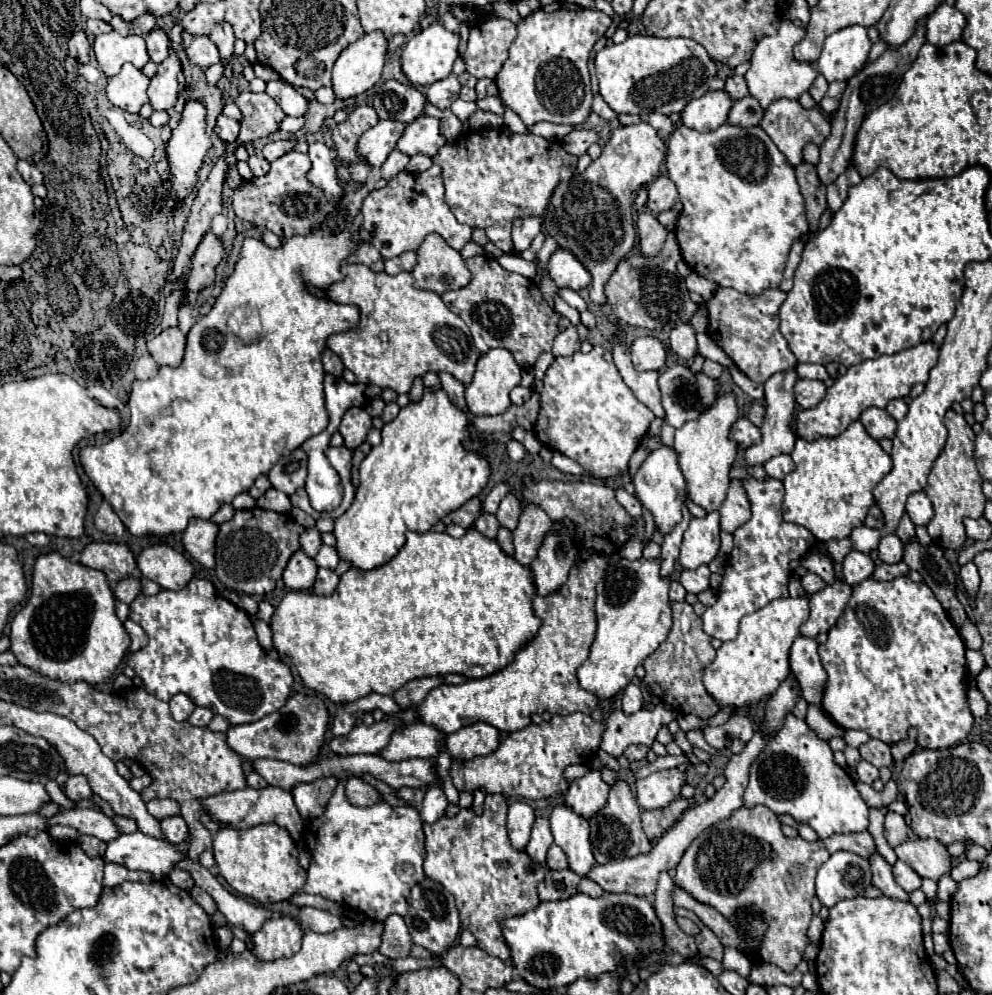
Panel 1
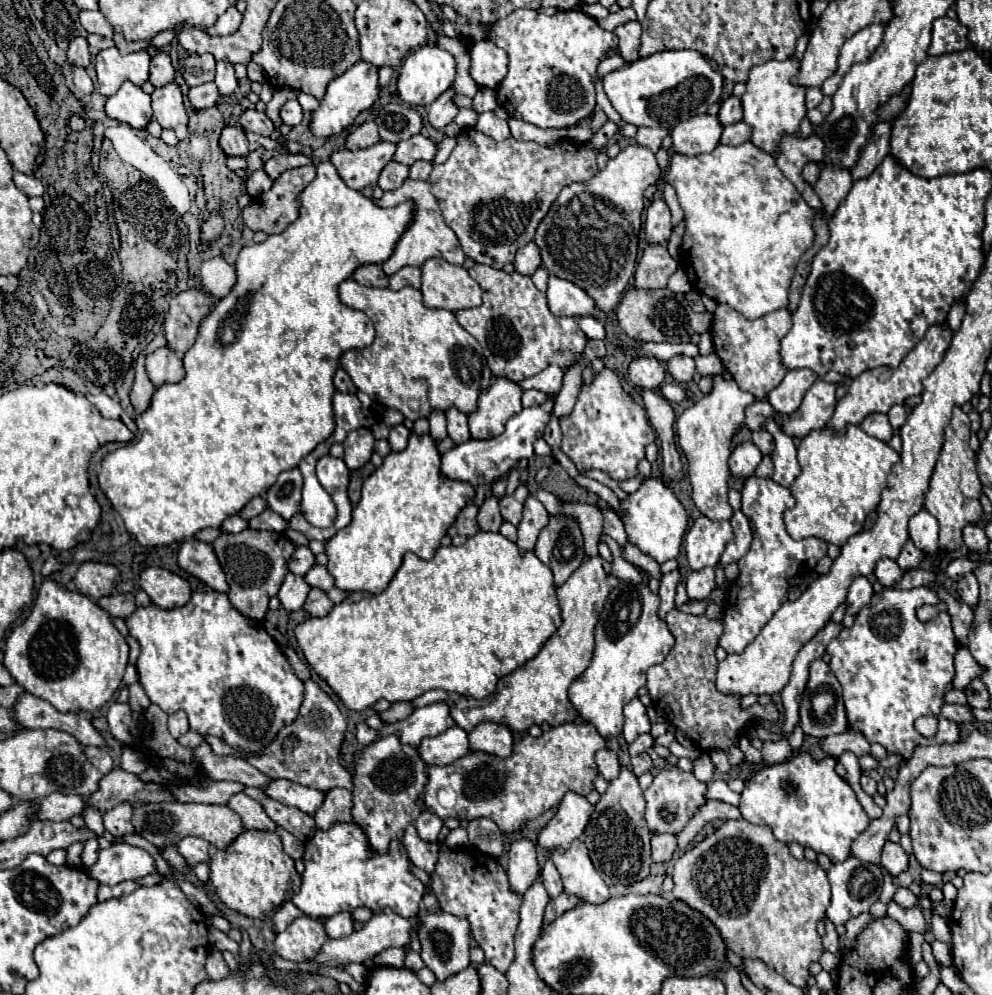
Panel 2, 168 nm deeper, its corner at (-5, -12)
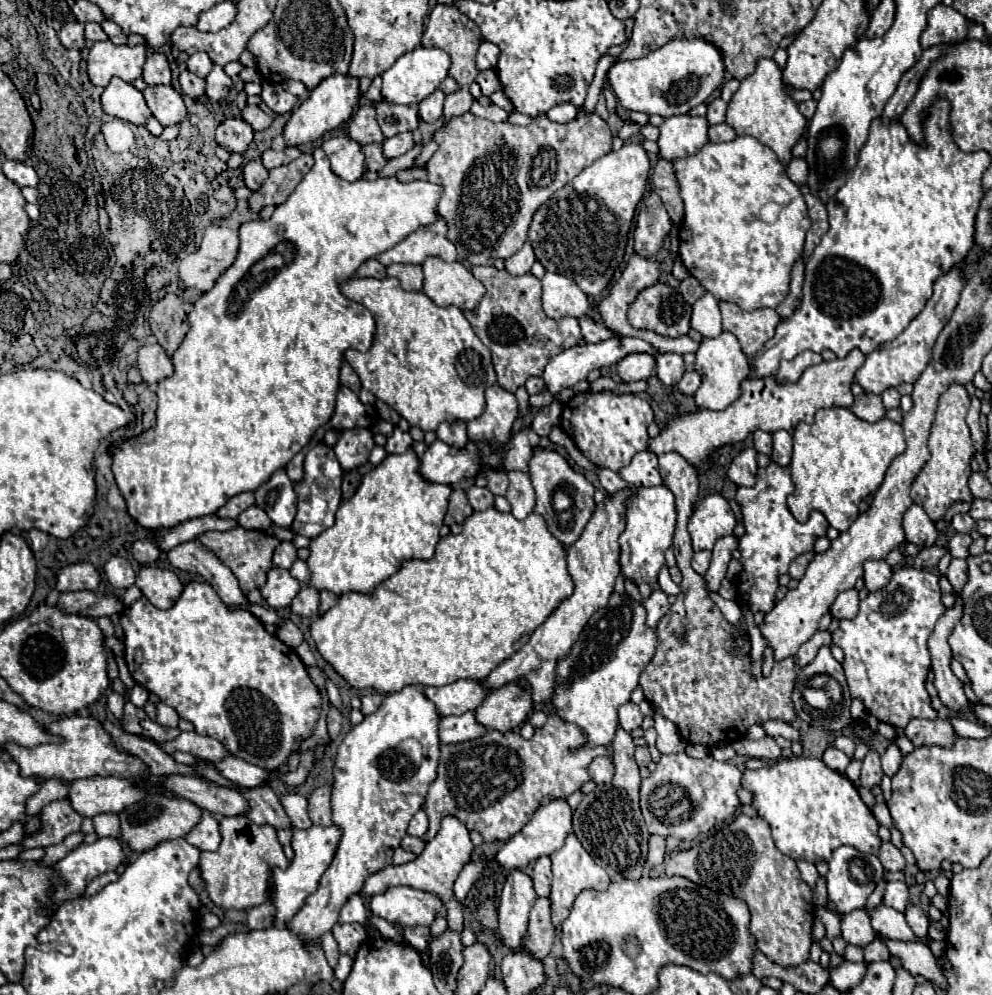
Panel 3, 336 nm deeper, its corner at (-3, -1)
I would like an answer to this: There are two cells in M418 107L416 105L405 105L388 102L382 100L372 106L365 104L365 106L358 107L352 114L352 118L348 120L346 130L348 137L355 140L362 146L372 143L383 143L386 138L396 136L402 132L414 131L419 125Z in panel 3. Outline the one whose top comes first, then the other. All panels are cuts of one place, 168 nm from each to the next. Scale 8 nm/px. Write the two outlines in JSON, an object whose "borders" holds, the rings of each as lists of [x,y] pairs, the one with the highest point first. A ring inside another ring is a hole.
{"borders":[[[[384,99],[375,103],[374,107],[378,126],[385,139],[418,128],[420,117],[416,105],[396,104]]],[[[371,104],[358,107],[348,120],[346,129],[348,137],[362,146],[383,143],[385,136],[381,133],[376,119],[375,107]]]]}

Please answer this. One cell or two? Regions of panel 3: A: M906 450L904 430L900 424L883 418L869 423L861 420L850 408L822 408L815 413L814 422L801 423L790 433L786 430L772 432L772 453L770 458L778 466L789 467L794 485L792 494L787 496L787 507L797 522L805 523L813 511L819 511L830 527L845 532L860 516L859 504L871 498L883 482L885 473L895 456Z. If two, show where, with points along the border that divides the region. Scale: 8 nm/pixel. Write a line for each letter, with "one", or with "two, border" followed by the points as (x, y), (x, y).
A: two, border (792, 433), (793, 445), (789, 466)

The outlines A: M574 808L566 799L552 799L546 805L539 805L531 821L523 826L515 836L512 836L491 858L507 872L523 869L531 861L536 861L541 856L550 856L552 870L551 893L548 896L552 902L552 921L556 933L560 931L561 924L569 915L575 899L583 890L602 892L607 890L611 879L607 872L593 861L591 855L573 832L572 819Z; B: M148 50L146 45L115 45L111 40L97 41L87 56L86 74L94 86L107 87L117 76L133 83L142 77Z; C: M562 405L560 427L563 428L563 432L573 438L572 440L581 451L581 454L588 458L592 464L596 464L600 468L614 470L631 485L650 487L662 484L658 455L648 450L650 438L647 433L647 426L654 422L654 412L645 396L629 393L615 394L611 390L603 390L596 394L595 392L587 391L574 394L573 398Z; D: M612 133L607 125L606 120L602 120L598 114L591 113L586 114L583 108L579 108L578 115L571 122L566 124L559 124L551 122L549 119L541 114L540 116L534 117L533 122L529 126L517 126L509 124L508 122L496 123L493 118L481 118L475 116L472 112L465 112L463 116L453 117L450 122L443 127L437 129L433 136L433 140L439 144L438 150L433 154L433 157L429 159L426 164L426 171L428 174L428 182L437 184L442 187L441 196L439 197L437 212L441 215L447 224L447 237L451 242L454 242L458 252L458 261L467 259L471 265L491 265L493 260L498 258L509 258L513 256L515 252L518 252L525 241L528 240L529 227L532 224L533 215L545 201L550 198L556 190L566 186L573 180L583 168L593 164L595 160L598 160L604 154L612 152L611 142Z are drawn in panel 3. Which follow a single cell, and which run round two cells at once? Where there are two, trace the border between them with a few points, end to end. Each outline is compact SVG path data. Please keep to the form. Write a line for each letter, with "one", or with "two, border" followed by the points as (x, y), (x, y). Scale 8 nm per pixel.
A: two, border (572, 832), (565, 838), (564, 844), (549, 855)
B: one
C: two, border (647, 449), (639, 451), (619, 472)
D: one

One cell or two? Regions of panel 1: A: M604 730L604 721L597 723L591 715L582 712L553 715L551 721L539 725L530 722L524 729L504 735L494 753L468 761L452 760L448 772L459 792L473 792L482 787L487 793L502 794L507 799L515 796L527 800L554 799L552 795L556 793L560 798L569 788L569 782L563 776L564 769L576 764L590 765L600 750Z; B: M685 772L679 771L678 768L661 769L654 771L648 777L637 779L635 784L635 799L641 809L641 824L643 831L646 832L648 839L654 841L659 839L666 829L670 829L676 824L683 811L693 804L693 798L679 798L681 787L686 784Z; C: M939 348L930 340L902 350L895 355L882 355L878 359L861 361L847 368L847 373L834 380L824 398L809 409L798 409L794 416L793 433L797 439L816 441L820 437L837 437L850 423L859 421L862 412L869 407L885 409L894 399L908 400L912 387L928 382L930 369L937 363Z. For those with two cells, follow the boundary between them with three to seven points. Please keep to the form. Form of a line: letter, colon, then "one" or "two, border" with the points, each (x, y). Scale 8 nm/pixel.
A: one
B: two, border (679, 799), (672, 800), (664, 807), (641, 810)
C: one

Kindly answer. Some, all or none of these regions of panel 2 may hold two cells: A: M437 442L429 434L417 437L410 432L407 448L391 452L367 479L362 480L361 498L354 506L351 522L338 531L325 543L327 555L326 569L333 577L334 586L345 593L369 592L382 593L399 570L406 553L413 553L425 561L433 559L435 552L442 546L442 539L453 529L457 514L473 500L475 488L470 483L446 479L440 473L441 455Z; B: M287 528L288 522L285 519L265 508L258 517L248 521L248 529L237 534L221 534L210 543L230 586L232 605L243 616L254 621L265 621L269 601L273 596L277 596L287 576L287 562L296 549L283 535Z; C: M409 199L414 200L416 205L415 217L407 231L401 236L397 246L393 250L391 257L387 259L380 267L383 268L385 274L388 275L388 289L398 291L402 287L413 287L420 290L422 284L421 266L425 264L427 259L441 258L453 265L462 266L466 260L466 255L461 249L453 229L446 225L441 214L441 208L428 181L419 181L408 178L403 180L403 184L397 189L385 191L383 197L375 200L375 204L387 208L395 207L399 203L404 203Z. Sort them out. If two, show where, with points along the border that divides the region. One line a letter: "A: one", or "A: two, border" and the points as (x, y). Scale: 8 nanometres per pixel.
A: one
B: two, border (248, 528), (273, 530), (282, 533)
C: two, border (420, 267), (406, 265), (388, 276)

